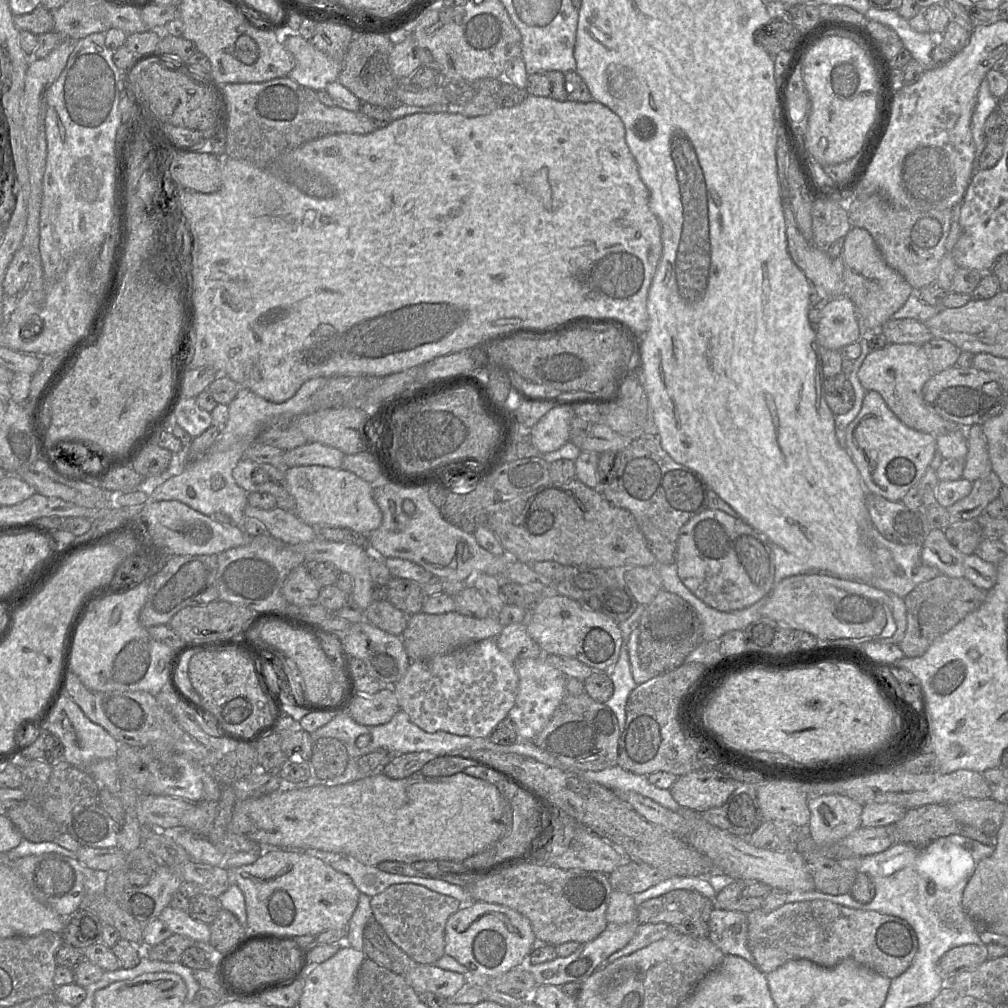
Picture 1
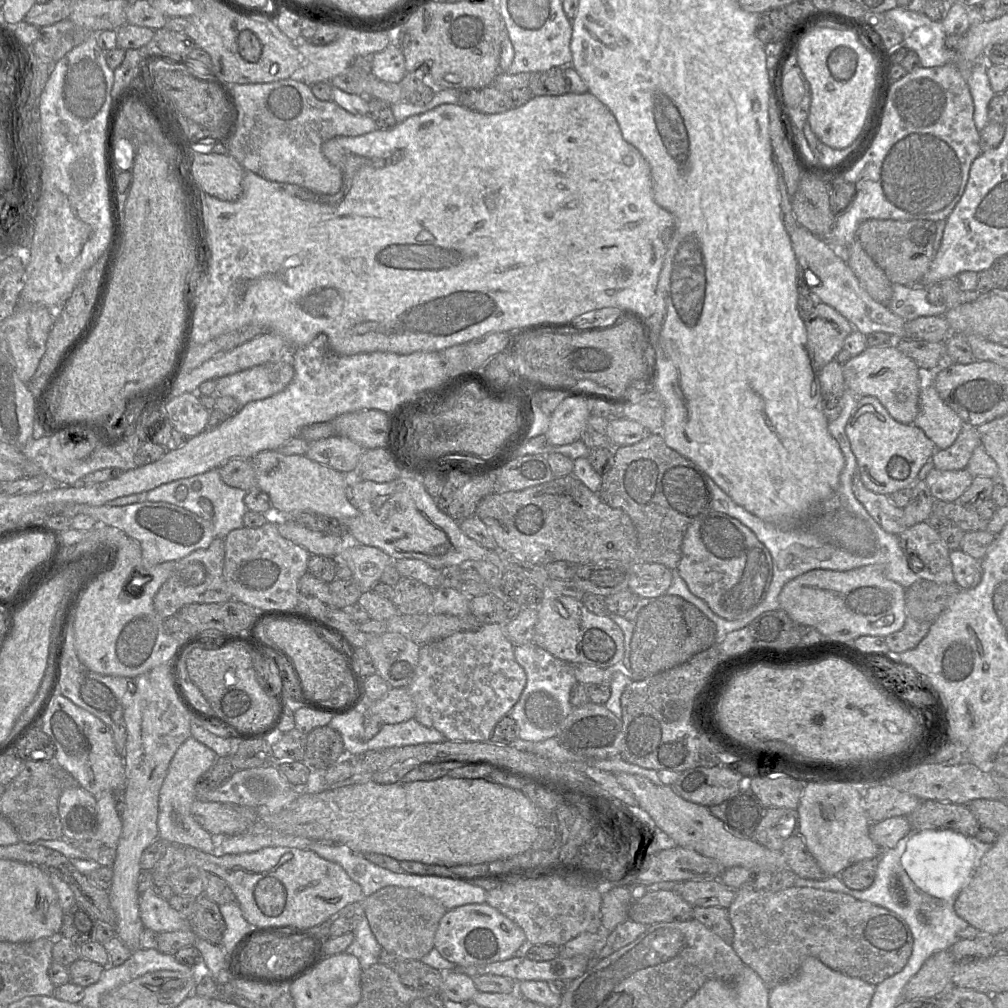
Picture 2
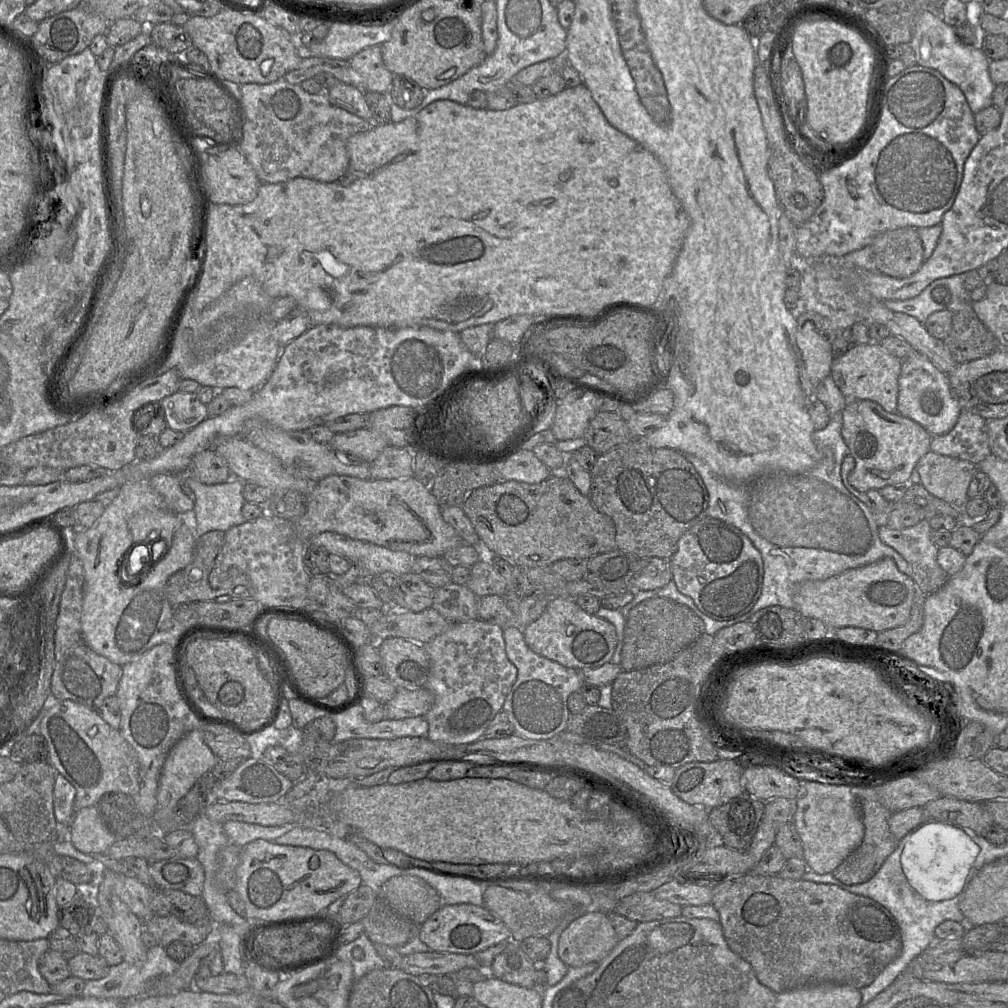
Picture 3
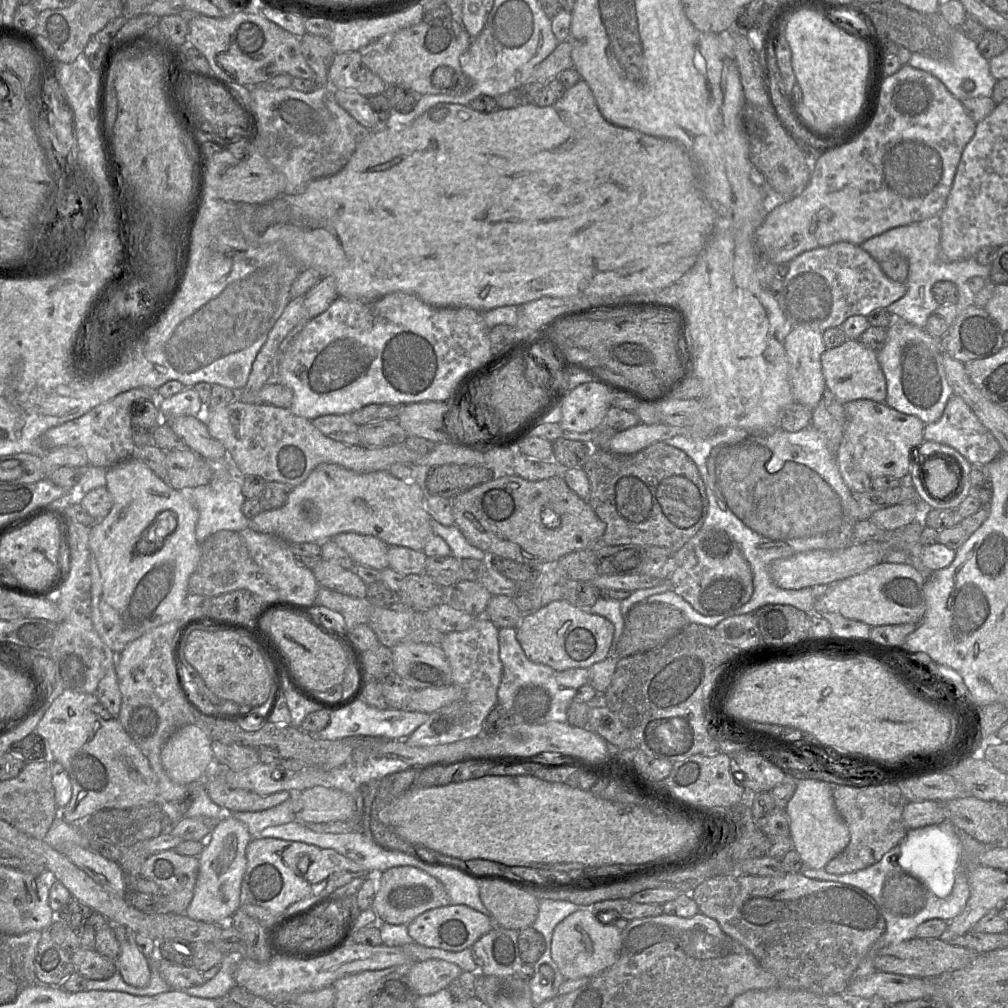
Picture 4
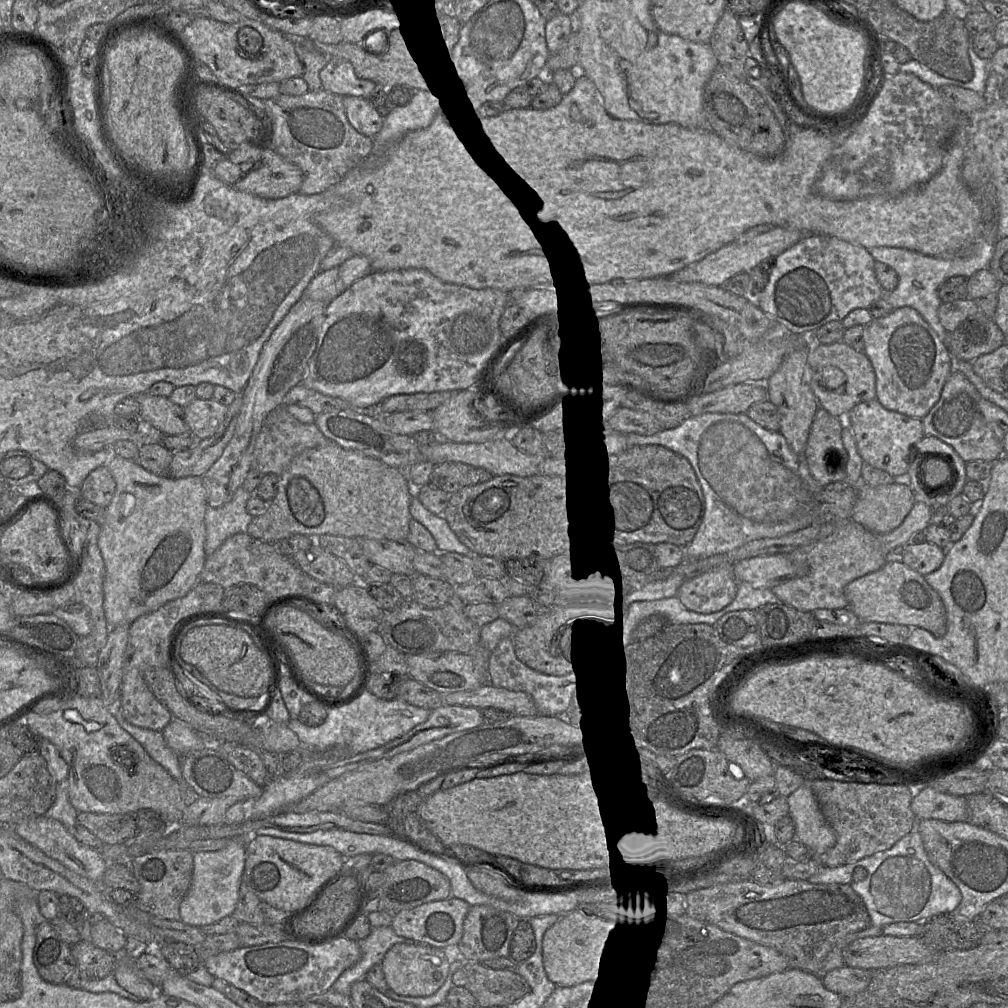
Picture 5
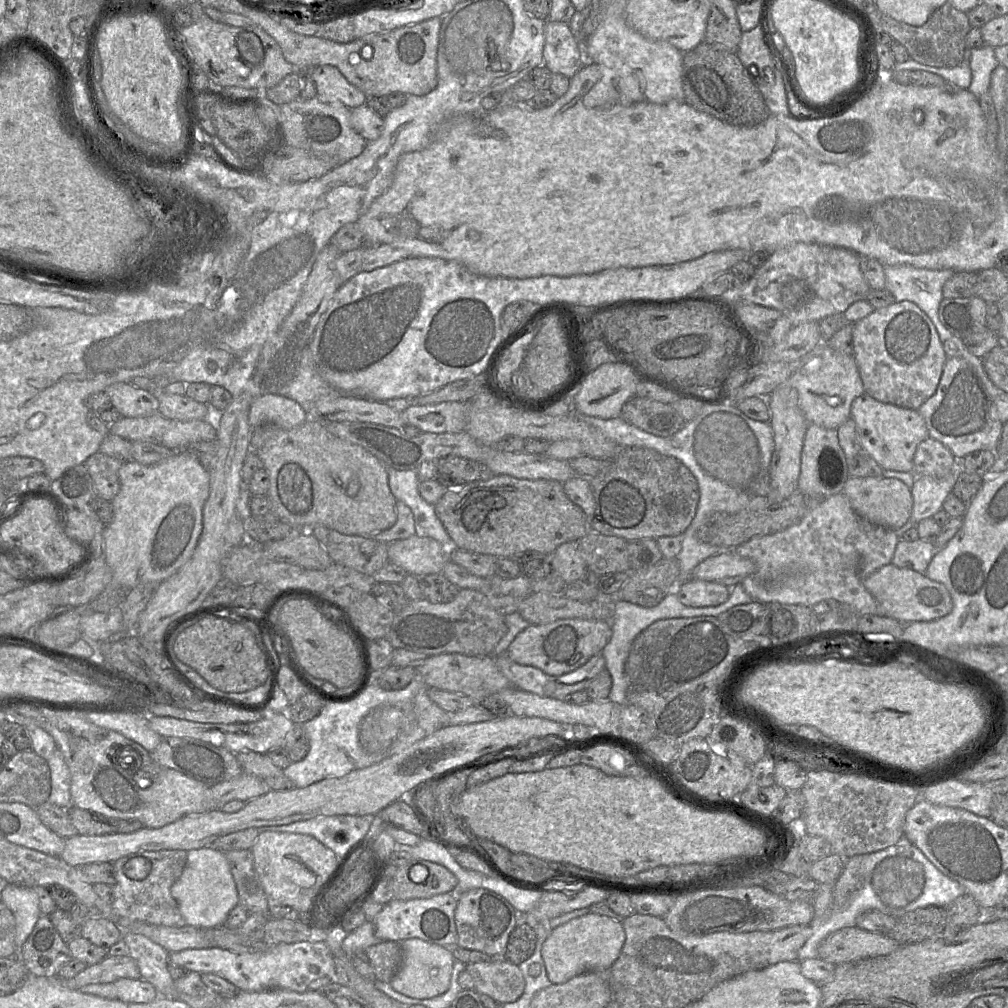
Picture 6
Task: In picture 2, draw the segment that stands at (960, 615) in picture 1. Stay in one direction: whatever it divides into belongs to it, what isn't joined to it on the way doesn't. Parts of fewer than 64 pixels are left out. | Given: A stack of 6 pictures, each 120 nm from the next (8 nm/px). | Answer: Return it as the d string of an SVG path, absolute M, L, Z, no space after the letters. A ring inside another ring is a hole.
M918 579L905 591L906 620L903 627L885 637L889 651L901 653L915 648L929 632L937 617L954 601L962 588L956 583L937 583L930 580Z

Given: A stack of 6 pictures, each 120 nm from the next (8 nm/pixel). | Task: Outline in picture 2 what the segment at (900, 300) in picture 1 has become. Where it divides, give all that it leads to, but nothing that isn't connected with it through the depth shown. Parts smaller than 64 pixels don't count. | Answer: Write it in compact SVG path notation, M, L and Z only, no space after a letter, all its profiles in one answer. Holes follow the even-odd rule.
M857 240L848 246L847 264L871 298L887 306L892 297L892 283Z

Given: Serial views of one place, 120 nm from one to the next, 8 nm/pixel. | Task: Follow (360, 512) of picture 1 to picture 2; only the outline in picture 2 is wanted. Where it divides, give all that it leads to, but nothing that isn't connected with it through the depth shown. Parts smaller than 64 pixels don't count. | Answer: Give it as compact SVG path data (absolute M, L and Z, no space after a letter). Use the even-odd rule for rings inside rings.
M276 450L260 452L250 460L257 488L268 494L274 517L289 517L311 510L333 520L347 521L359 514L347 497L351 478L342 472L310 460L305 455L284 455Z

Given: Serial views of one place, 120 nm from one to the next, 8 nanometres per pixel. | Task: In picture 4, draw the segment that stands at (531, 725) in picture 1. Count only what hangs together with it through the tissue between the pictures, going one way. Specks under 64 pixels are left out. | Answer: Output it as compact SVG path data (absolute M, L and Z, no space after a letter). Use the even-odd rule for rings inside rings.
M503 627L498 631L499 658L502 678L498 688L498 705L503 707L512 724L540 725L550 721L566 722L567 708L577 690L588 683L588 669L571 668L556 671L549 666L530 661L516 639L516 628Z

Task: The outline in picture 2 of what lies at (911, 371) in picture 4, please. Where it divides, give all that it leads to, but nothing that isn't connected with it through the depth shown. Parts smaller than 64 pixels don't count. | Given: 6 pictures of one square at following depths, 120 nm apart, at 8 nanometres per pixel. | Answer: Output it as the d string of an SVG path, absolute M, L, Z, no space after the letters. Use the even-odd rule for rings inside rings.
M923 379L919 412L913 425L922 429L937 449L946 449L955 442L963 427L963 421L943 402L933 382Z

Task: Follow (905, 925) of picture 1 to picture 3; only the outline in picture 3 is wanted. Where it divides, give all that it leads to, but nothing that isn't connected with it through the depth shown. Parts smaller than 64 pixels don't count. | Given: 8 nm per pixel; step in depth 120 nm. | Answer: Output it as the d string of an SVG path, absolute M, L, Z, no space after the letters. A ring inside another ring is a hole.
M748 872L715 884L712 891L711 904L719 913L719 923L729 948L751 965L762 985L776 994L818 983L861 989L870 985L902 952L900 927L888 909L836 885Z

